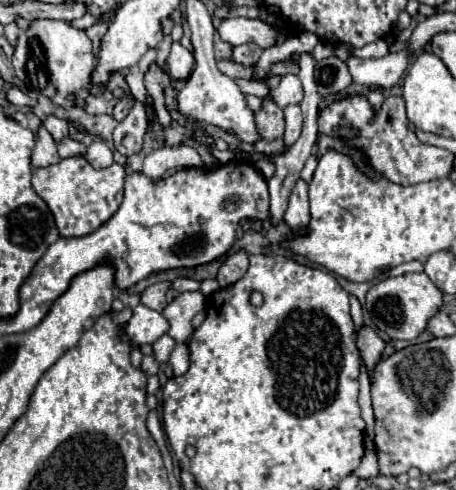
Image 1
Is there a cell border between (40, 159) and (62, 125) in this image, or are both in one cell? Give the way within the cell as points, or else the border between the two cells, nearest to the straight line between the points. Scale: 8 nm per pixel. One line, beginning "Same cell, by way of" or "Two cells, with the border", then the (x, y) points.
Two cells, with the border (43, 125), (44, 128), (46, 128), (46, 130), (52, 135), (54, 142), (57, 143)

